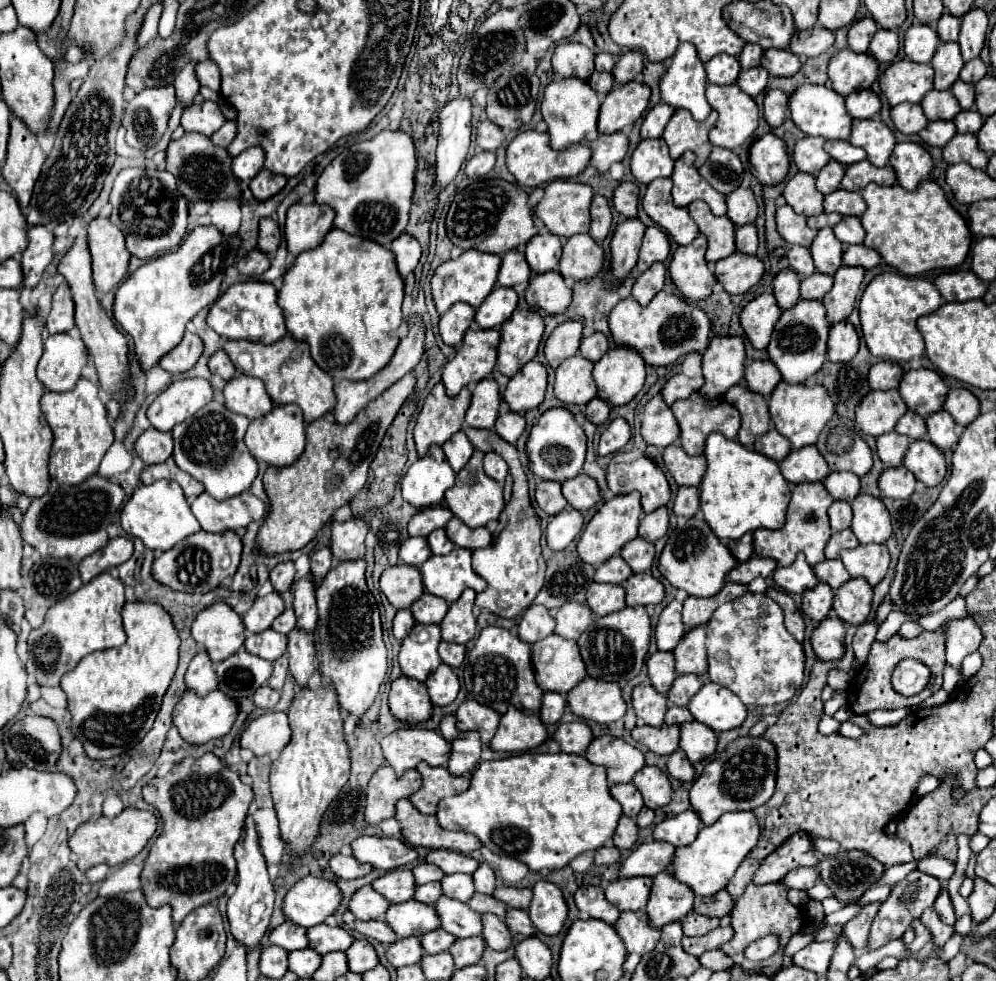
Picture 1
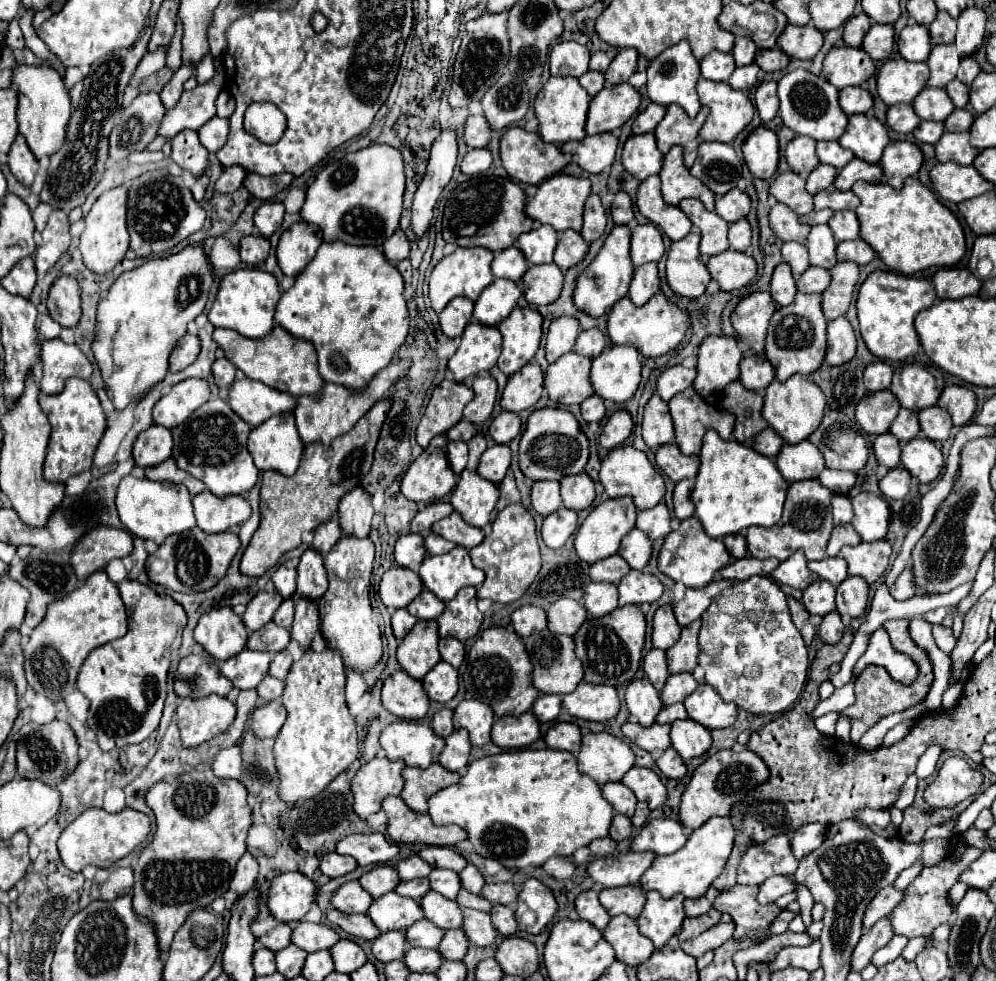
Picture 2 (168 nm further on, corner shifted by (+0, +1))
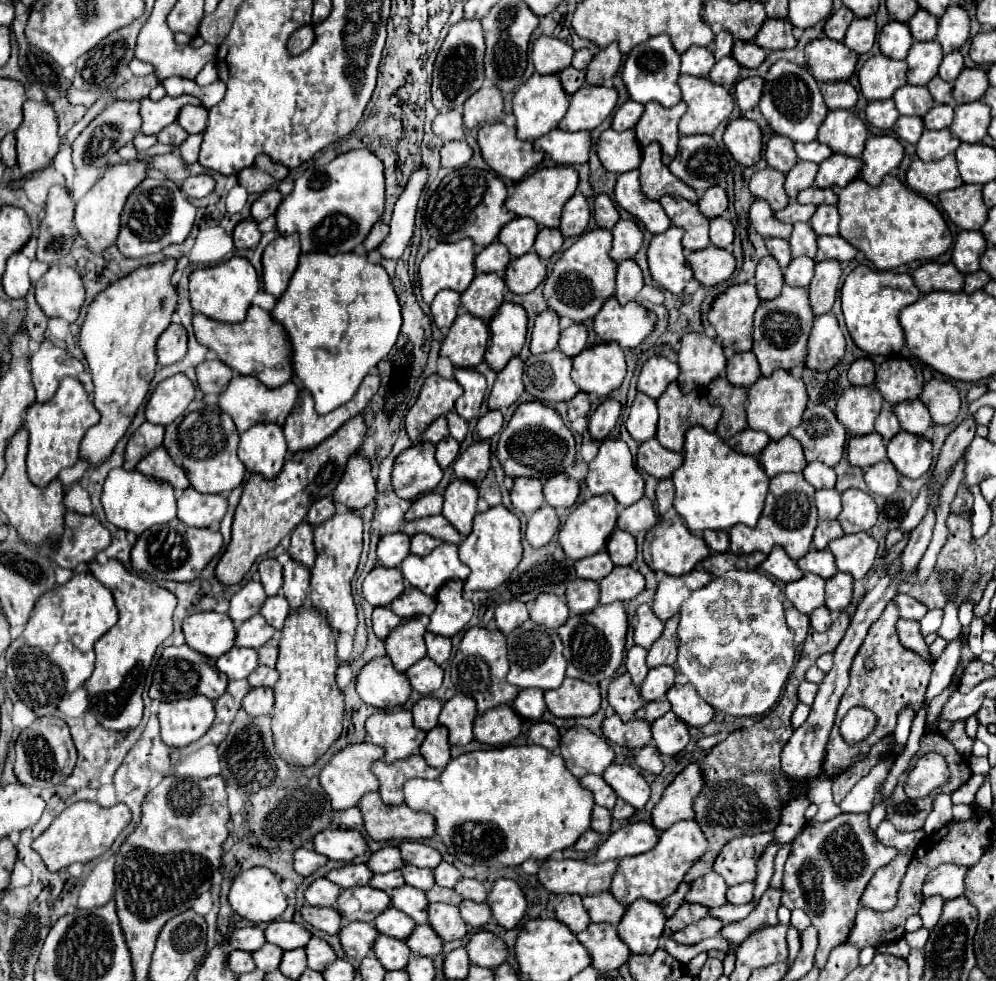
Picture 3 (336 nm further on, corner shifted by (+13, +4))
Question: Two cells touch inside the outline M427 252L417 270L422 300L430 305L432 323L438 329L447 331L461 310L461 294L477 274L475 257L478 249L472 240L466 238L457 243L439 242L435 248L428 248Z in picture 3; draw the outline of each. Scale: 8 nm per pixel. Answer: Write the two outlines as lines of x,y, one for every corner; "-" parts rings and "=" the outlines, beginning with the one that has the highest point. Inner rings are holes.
466,238
457,243
439,242
435,248
428,248
427,252
417,270
417,275
420,278
421,296
425,304
431,304
439,291
450,289
462,294
470,286
477,274
475,257
478,252
472,240
=
450,289
439,291
429,305
432,323
438,329
447,331
461,310
461,293

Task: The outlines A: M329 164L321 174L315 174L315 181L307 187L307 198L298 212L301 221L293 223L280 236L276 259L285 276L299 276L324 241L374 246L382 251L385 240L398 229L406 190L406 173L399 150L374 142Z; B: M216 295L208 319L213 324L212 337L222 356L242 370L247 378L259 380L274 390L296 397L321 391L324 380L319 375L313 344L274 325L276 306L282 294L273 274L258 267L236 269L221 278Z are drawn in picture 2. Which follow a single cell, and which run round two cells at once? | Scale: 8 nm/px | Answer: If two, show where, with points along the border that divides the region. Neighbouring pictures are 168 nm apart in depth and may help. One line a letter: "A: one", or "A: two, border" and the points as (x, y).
A: two, border (301, 221), (312, 223), (324, 240)
B: two, border (274, 325), (267, 335), (256, 339), (242, 335), (230, 328), (214, 327)

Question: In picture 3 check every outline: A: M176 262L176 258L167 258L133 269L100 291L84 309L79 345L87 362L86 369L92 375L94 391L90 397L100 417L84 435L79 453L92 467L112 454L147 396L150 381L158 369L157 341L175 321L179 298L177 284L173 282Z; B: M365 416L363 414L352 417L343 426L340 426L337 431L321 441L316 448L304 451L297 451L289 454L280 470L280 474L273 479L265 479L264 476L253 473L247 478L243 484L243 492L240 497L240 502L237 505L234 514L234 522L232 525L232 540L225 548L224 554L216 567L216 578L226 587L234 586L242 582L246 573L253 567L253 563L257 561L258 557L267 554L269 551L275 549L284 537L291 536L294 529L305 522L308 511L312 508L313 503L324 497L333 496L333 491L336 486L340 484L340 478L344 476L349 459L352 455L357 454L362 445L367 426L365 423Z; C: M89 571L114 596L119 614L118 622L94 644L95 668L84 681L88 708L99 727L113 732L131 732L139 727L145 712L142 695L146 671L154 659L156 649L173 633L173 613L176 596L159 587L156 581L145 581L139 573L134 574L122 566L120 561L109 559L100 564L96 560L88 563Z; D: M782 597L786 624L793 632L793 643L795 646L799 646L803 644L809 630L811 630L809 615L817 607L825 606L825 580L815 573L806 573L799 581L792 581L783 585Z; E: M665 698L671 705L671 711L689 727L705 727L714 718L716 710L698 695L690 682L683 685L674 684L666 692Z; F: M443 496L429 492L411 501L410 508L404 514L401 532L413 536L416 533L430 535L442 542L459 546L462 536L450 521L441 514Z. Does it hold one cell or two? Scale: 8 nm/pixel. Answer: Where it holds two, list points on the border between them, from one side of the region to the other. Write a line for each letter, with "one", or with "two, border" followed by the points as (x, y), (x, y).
A: one
B: one
C: one
D: two, border (783, 599), (786, 599), (797, 610), (808, 616)
E: one
F: two, border (440, 514), (431, 514), (405, 522)

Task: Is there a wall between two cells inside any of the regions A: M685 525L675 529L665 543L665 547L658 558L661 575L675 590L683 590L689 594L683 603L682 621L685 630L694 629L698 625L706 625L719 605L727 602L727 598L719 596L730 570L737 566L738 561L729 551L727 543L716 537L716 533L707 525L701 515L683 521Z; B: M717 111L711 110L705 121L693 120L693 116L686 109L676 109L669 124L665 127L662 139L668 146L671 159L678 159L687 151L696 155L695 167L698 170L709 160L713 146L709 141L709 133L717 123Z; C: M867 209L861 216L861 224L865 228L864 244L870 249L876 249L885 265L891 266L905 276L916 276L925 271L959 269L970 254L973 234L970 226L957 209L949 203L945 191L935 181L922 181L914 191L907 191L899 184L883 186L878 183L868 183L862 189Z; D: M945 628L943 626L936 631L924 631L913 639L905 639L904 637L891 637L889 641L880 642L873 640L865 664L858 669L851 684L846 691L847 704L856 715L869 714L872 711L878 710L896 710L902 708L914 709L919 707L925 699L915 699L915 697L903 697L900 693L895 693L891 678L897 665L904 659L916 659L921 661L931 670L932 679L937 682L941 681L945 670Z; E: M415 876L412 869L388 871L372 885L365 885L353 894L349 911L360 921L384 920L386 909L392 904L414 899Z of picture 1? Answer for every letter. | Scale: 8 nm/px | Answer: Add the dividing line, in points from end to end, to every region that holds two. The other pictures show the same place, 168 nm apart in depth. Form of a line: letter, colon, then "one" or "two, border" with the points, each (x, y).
A: two, border (718, 594), (707, 597), (689, 596)
B: one
C: one
D: one
E: two, border (371, 886), (382, 895), (392, 903)

